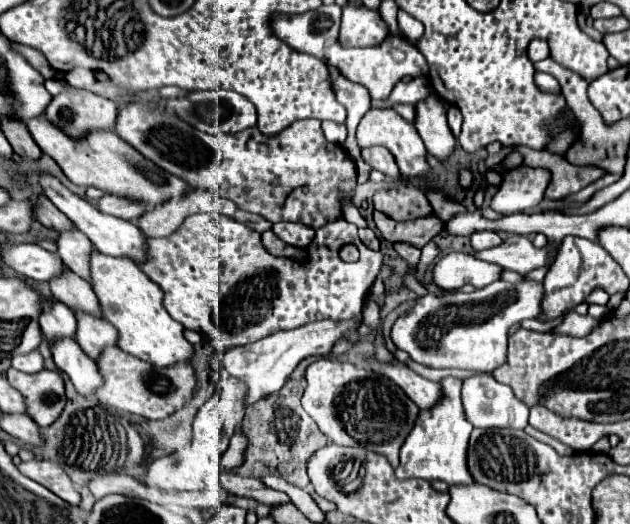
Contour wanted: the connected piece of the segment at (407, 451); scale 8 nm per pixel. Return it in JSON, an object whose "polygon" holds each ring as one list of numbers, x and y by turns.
{"polygon":[[444,378,440,382,444,390,444,398,430,410,420,410,420,416,416,420,414,430,406,438,406,442,400,448,400,466,394,470,398,480,408,478,422,478,422,480,444,480,450,486,456,484,474,484,474,478,470,476,470,468,466,464,466,448,472,432,472,424,466,420,462,398,460,398,460,386,462,380,456,378]]}

